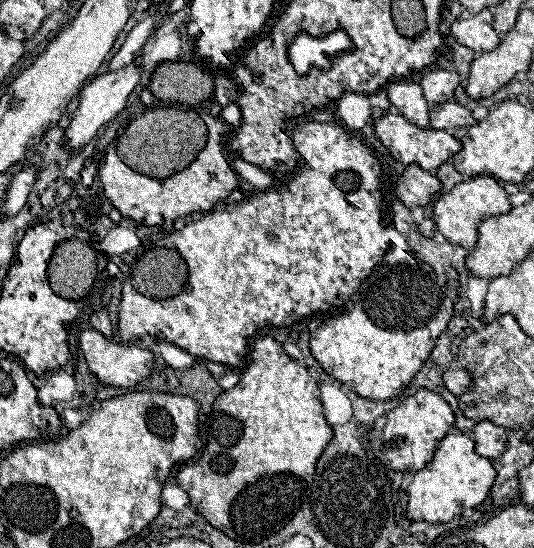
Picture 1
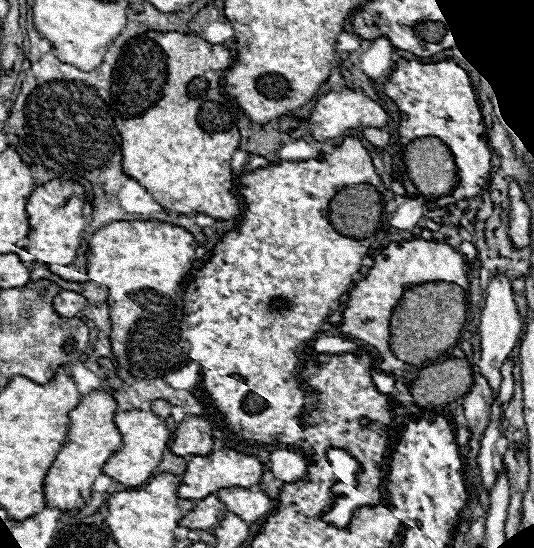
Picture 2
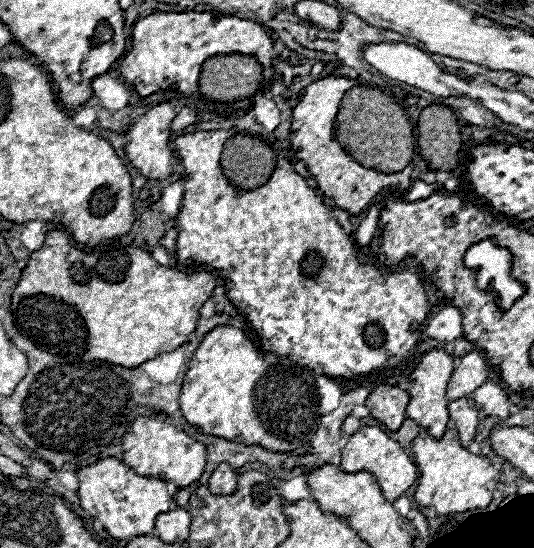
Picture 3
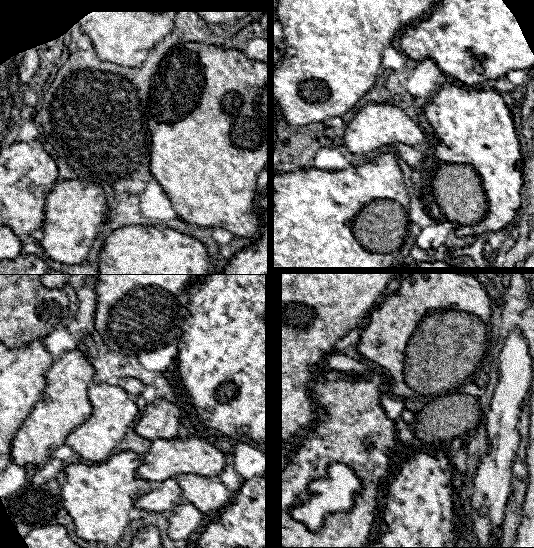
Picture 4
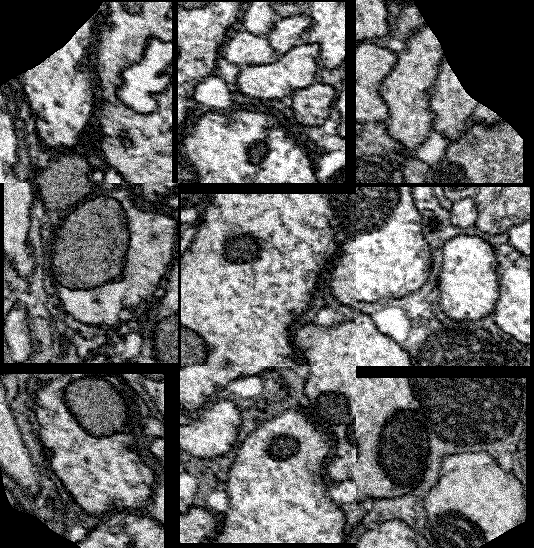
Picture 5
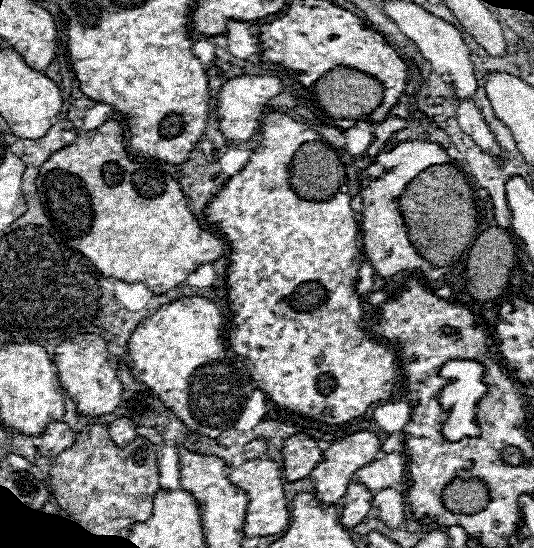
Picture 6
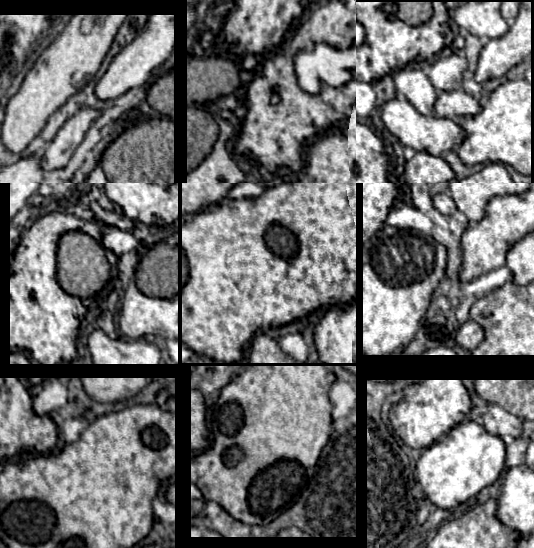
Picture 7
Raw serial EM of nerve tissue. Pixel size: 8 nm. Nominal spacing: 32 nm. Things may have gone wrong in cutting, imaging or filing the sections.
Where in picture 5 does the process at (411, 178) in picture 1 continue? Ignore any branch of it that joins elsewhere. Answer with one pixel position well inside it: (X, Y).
(312, 105)

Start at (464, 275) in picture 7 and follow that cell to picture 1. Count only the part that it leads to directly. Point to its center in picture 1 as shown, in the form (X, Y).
(504, 240)

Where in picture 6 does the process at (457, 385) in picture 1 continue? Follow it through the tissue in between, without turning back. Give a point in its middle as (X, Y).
(122, 432)

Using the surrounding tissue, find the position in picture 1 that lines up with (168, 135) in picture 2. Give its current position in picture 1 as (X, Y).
(274, 439)

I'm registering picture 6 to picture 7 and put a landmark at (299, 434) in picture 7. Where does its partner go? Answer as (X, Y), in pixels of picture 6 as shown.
(113, 244)

